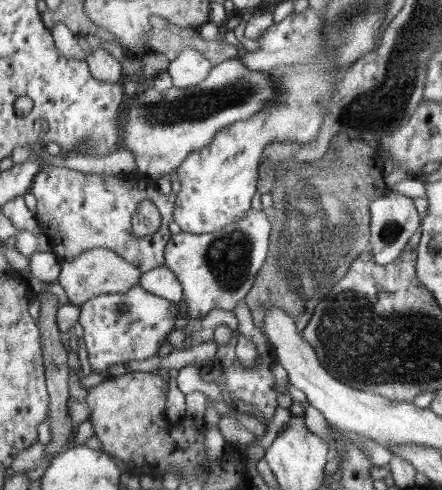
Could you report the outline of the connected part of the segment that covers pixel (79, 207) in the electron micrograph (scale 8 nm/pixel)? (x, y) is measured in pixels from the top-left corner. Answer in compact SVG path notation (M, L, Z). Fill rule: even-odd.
M43 167L35 175L29 193L33 193L37 201L35 217L39 221L39 229L47 235L51 243L51 253L59 261L69 263L83 251L107 247L115 251L121 259L135 265L141 275L165 263L165 247L171 241L167 225L171 221L171 209L175 209L177 205L177 195L173 191L161 195L151 189L151 183L145 179L139 179L135 183L135 179L117 175L85 175L63 167ZM151 197L153 205L161 215L161 227L155 235L135 239L131 235L131 215L141 201L151 201Z

